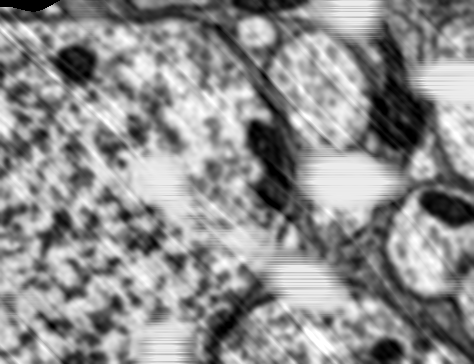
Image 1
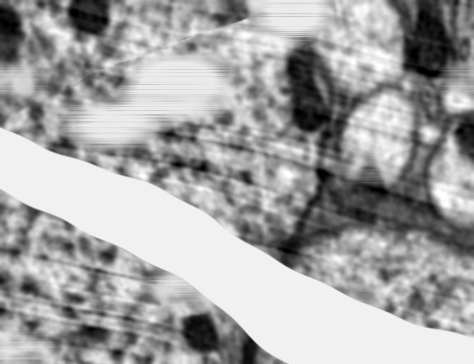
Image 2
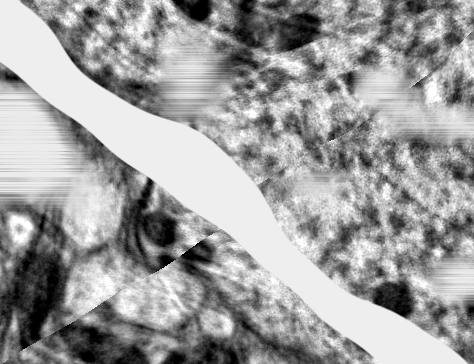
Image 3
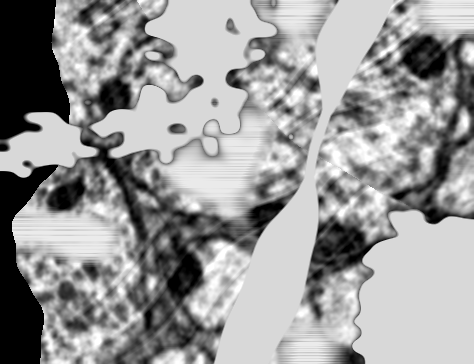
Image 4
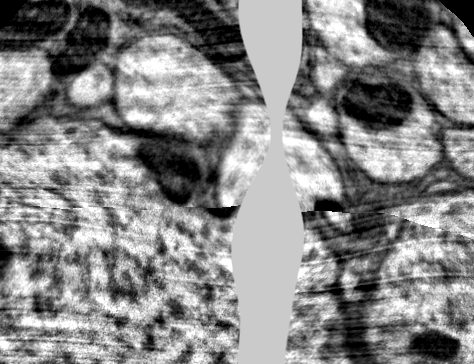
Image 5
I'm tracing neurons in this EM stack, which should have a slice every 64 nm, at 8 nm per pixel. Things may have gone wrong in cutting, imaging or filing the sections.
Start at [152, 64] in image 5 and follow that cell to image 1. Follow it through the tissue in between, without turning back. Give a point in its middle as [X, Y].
[327, 97]

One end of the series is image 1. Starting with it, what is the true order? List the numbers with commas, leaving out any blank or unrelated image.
1, 3, 2, 4, 5

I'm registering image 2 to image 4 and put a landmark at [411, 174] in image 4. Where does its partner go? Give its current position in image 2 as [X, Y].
[204, 11]

